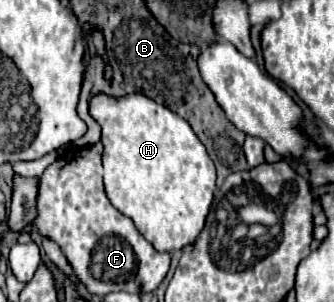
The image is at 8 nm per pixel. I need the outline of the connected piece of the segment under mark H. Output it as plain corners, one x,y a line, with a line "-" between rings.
97,93
89,101
91,117
101,125
103,151
103,183
111,205
129,217
139,233
157,251
175,251
191,245
205,225
213,193
215,193
215,165
211,163
203,143
197,139
185,119
153,99
129,93
125,97
109,97

